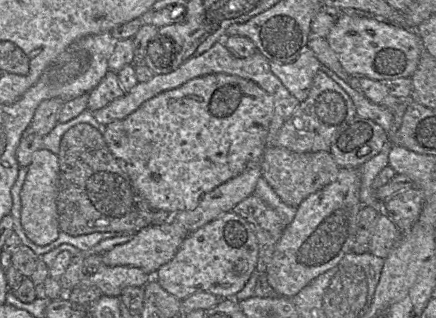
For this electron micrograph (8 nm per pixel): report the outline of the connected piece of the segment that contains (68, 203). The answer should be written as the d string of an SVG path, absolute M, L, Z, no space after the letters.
M87 123L71 127L61 138L57 156L57 214L61 232L70 236L101 232L135 235L154 224L155 210L134 188L122 163L113 156L99 130Z

